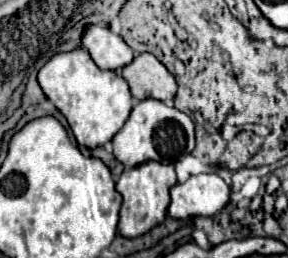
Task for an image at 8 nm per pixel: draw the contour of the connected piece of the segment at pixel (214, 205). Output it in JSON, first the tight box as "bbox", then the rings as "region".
{"bbox":[169,171,231,219],"region":[[[217,171],[193,175],[185,183],[171,187],[169,215],[173,219],[189,219],[197,215],[213,217],[231,201],[229,195],[231,187]]]}

